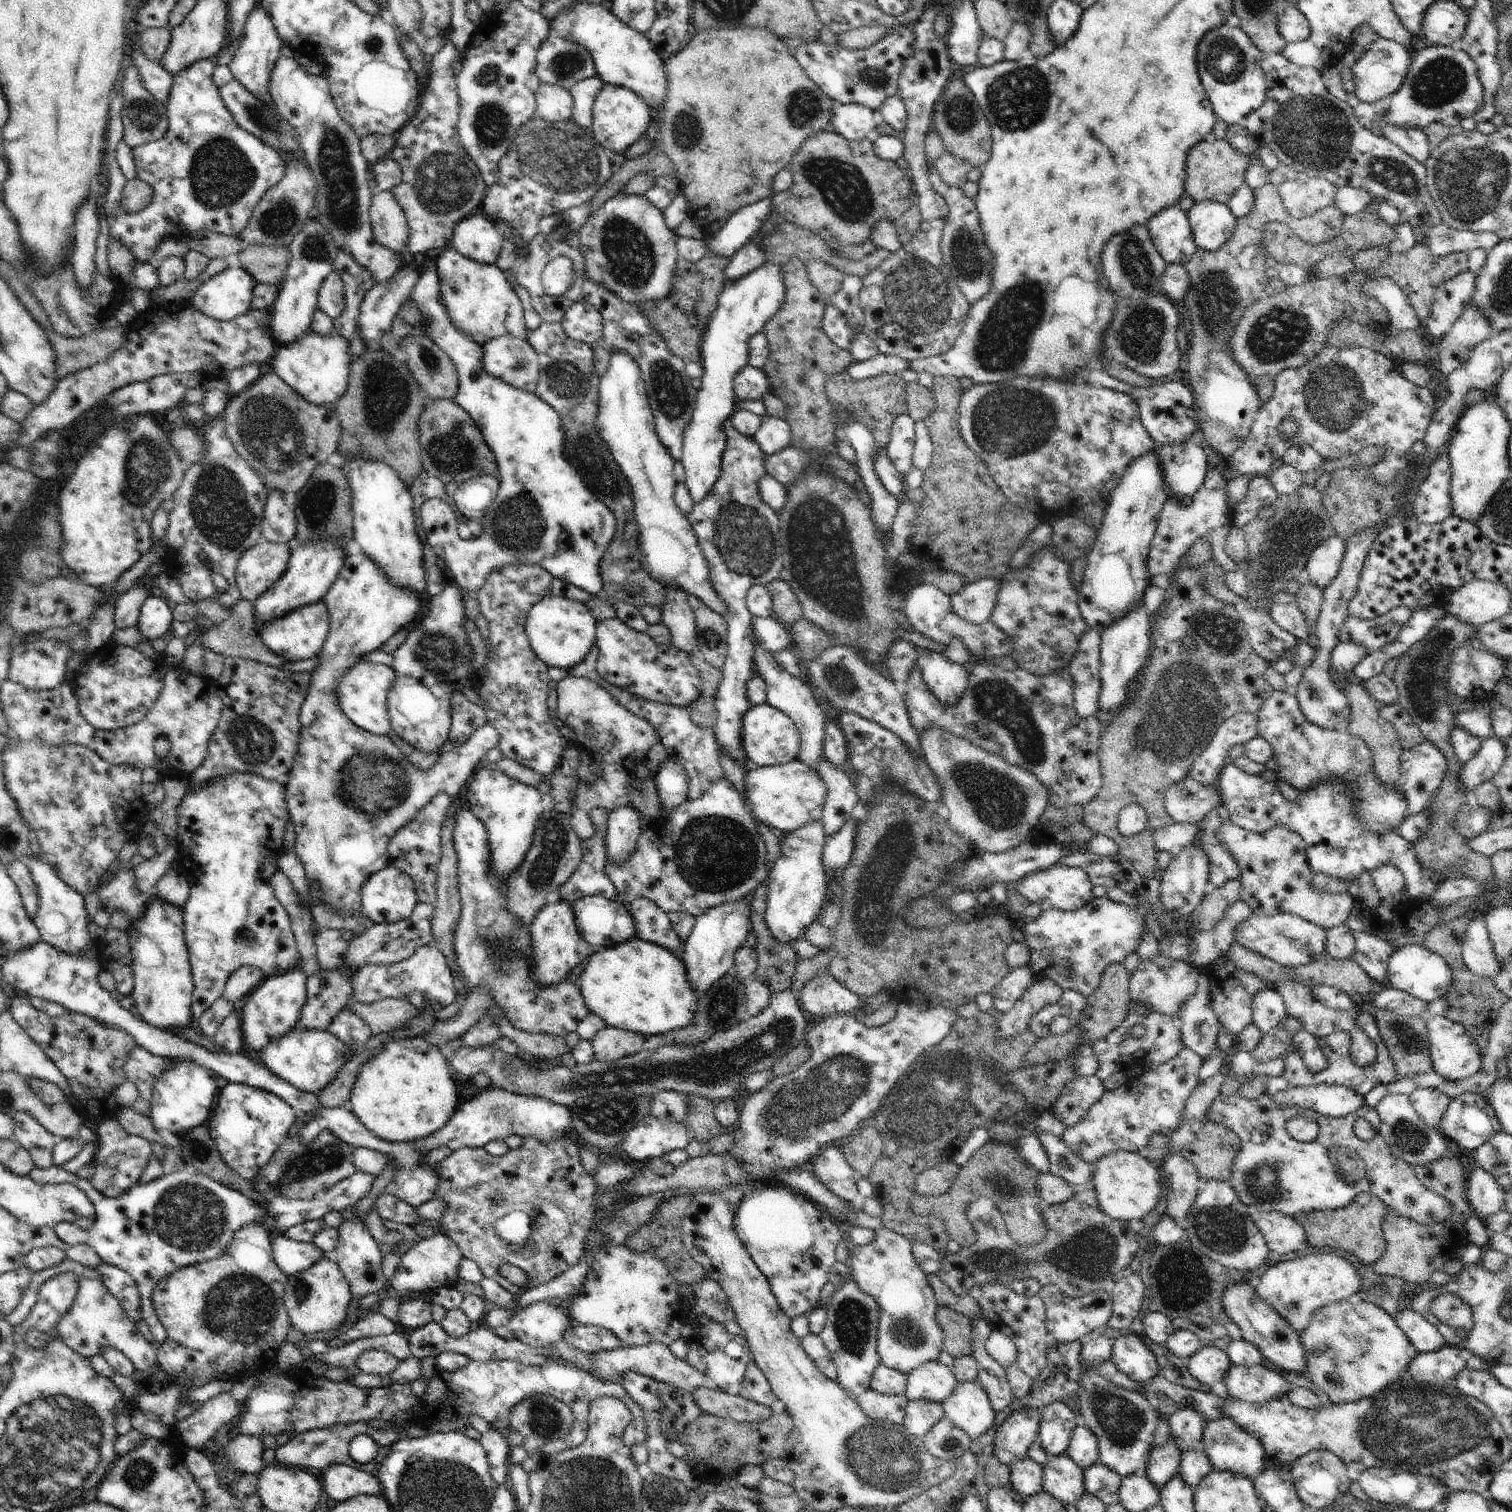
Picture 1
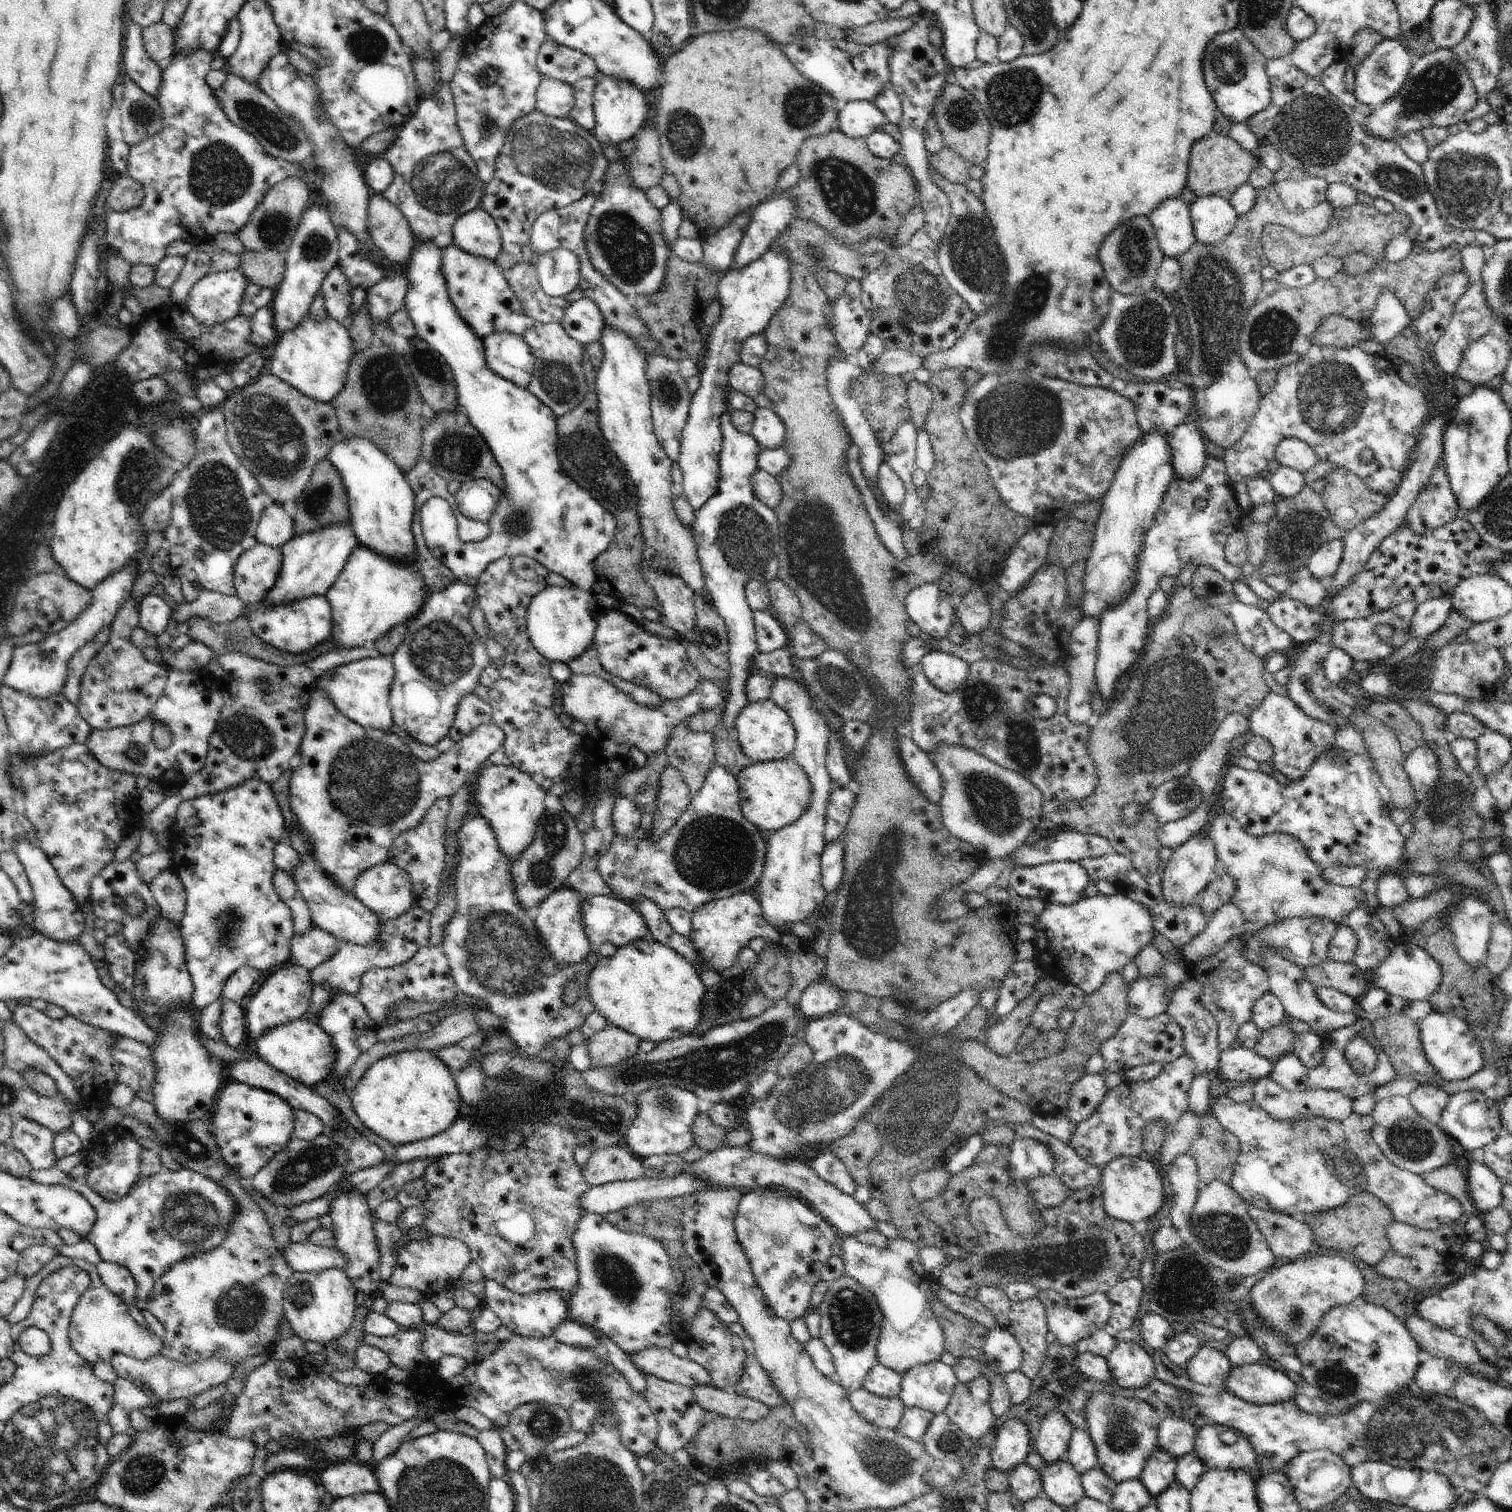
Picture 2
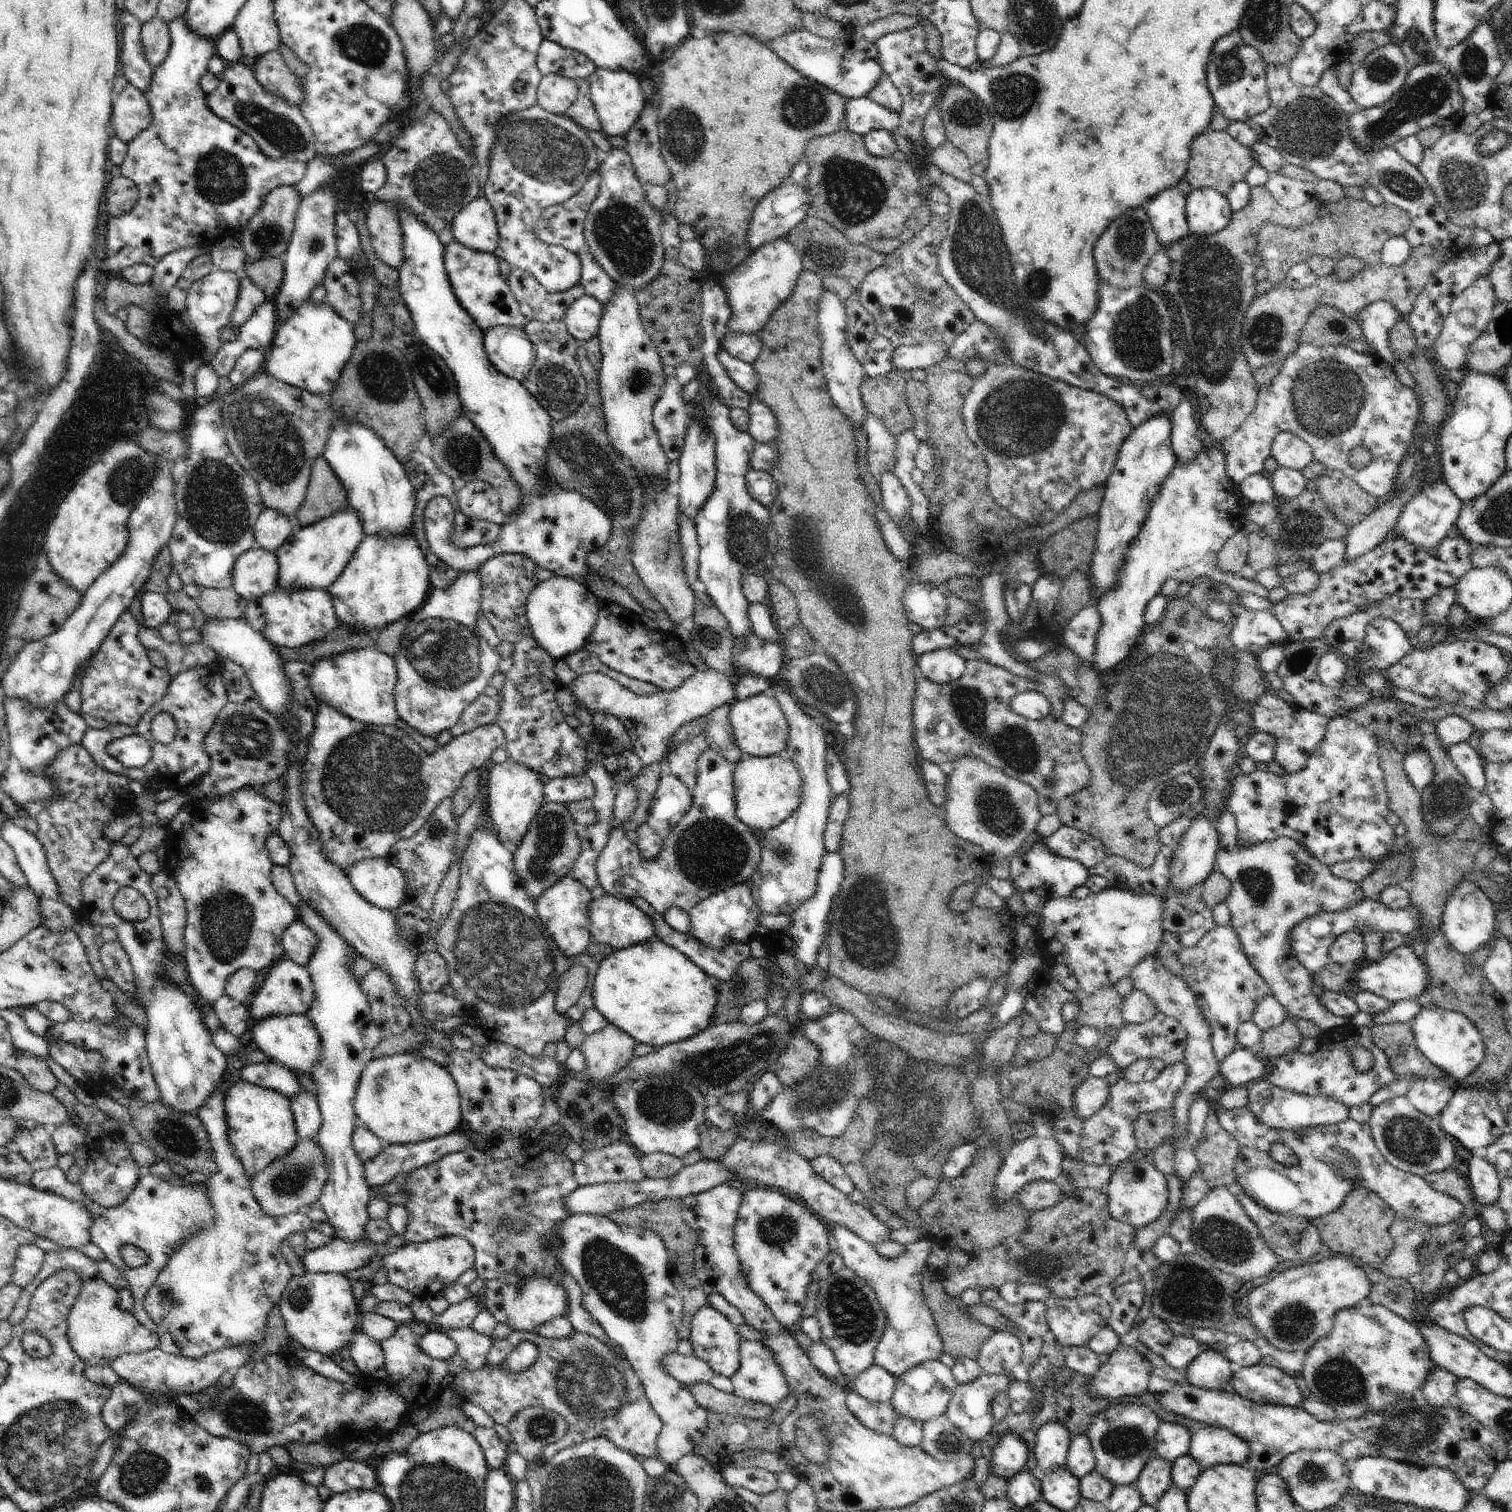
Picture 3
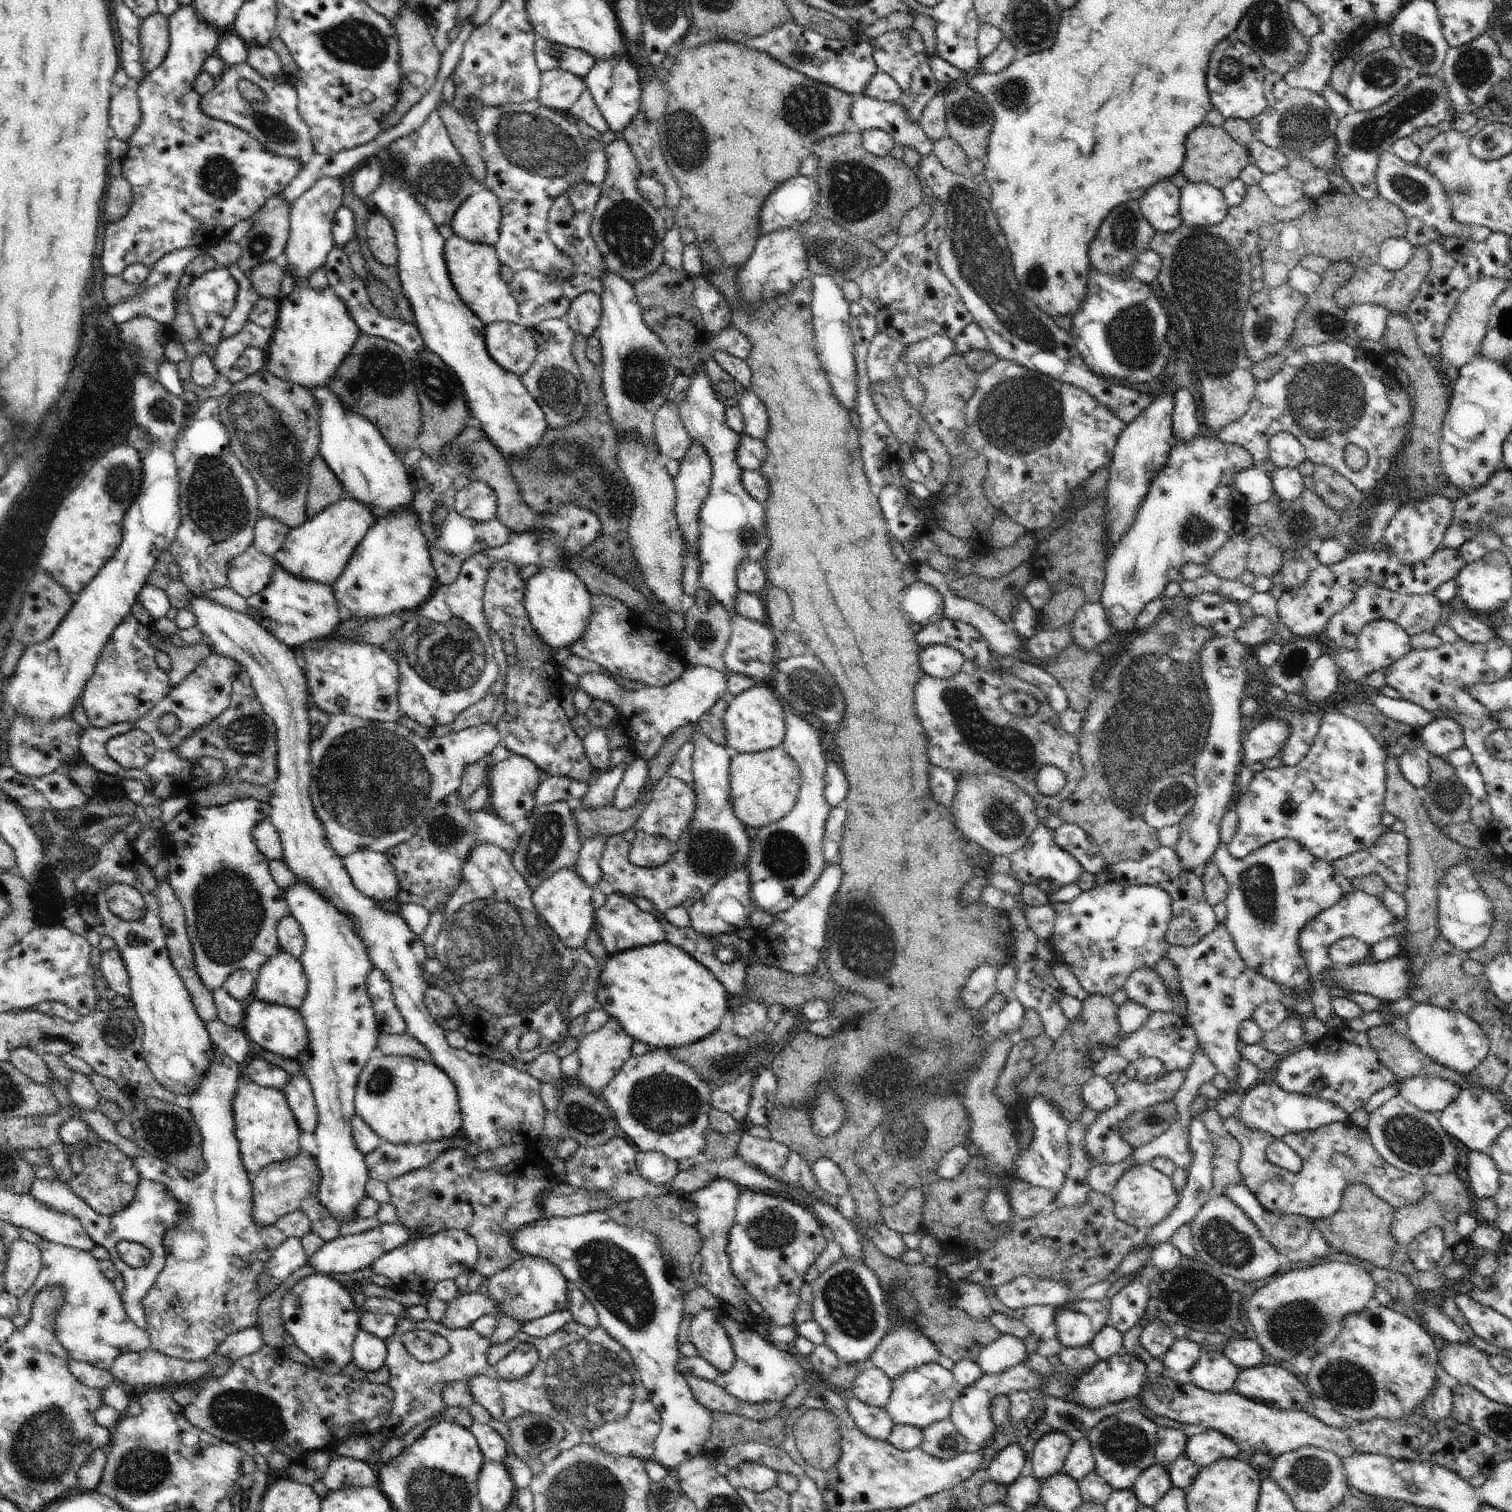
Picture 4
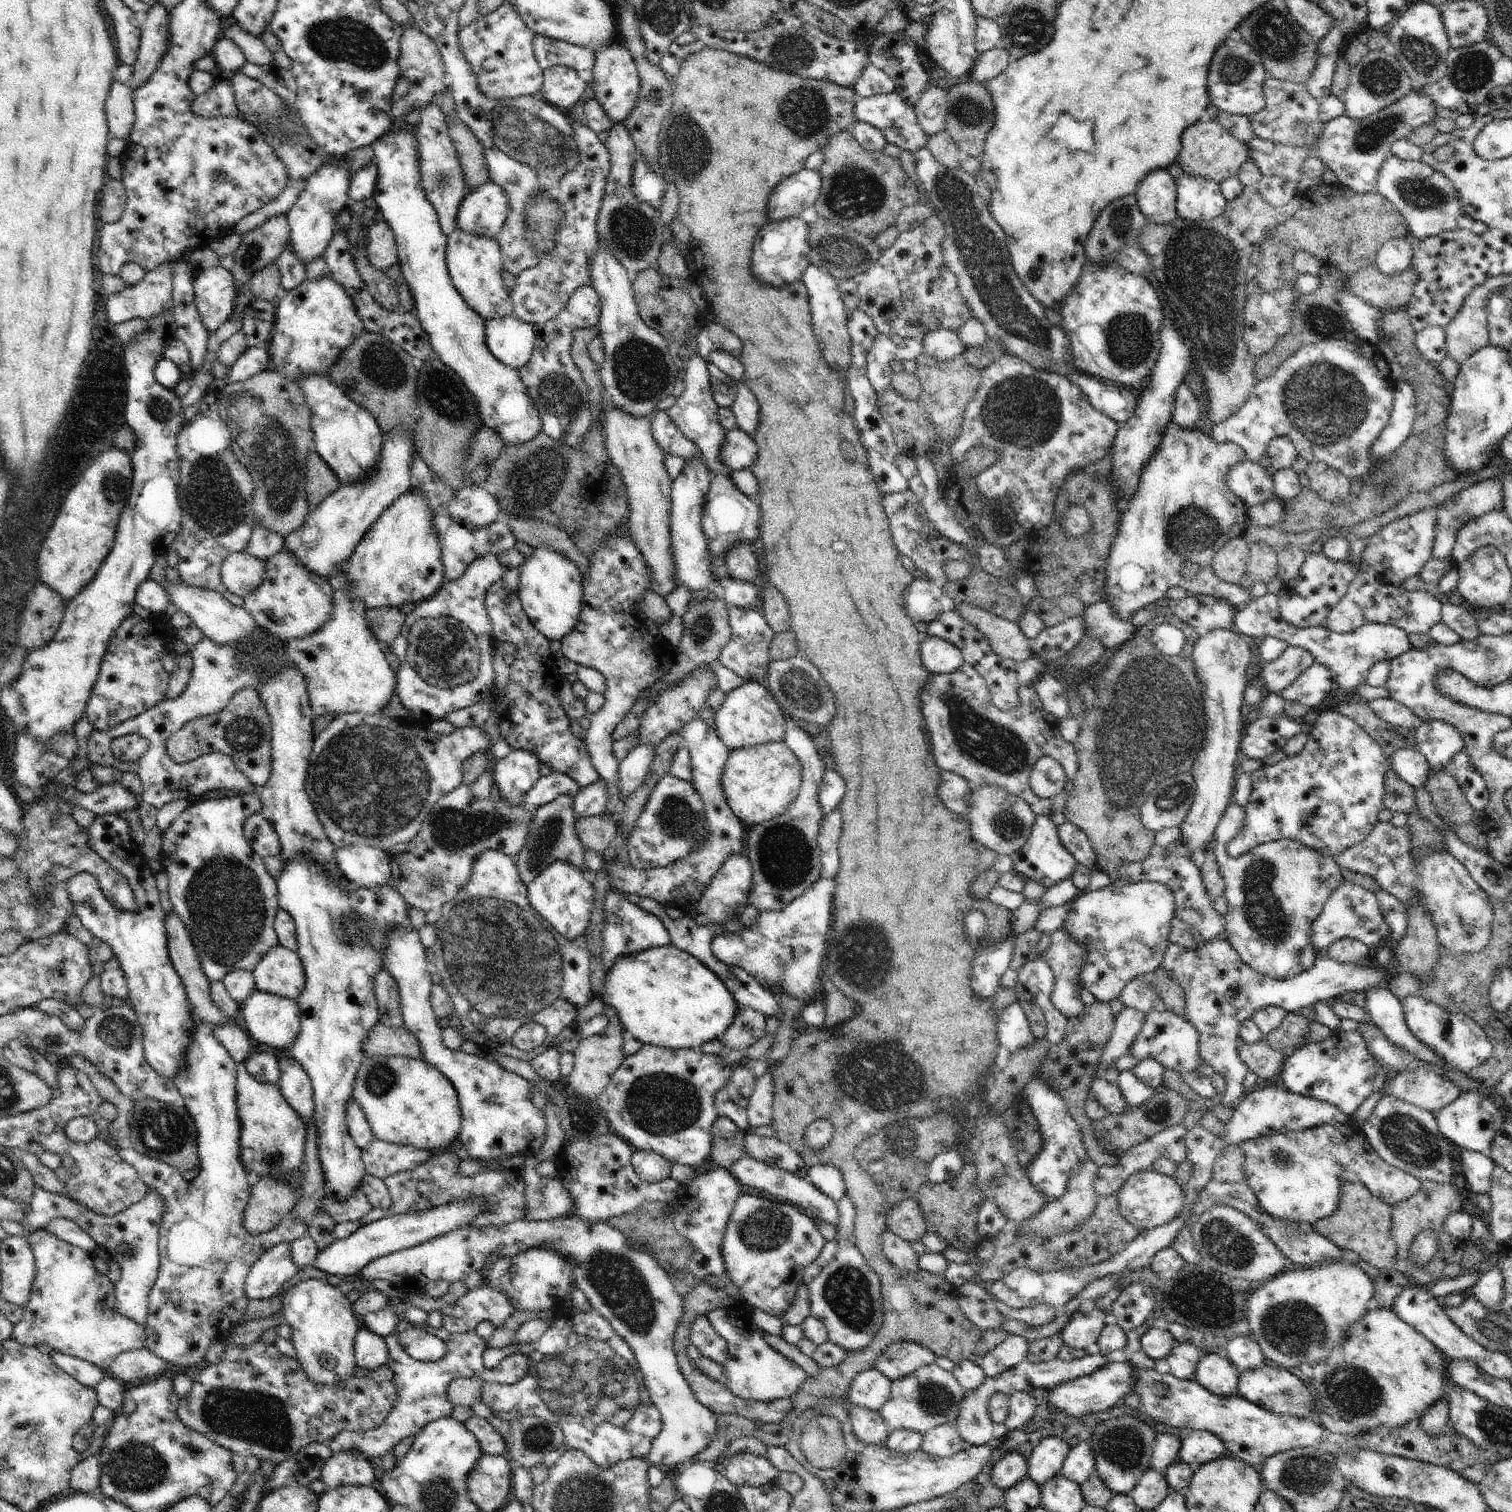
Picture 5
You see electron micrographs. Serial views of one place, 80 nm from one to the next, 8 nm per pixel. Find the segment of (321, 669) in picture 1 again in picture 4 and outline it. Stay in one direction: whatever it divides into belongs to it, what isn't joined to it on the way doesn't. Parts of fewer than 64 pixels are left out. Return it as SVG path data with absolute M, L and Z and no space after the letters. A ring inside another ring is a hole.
M412 506L378 519L333 584L337 604L350 610L350 618L354 619L385 619L404 610L417 610L439 586L426 538ZM336 714L327 715L326 724L322 728L322 733L316 738L310 747L310 758L308 764L310 765L310 800L312 801L314 812L318 820L323 824L326 838L330 846L335 850L336 856L347 857L356 851L371 850L378 853L385 853L388 849L410 840L416 834L419 826L423 820L428 816L428 813L442 800L445 796L454 794L461 783L464 769L479 760L485 759L490 756L490 753L497 744L502 743L502 738L496 726L491 725L490 722L483 725L474 725L466 730L438 738L432 737L423 739L418 737L415 733L402 726L400 723L391 723L373 721L372 719L363 719L356 715Z

